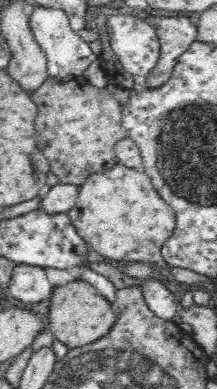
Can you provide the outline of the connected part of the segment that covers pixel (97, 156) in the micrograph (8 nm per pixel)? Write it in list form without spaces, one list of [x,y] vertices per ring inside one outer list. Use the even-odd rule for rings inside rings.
[[[85,76],[63,83],[50,77],[44,85],[30,95],[38,109],[34,124],[36,124],[39,145],[48,158],[50,164],[48,168],[59,178],[60,183],[69,182],[80,186],[91,174],[108,170],[118,163],[114,145],[118,140],[126,138],[127,132],[122,126],[121,105],[106,87],[99,89],[92,86]]]

